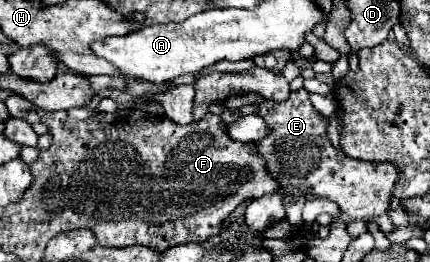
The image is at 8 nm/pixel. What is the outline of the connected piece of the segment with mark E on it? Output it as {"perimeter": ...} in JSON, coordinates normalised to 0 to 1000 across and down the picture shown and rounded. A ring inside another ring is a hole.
{"perimeter":[[[712,340],[679,347],[670,385],[595,393],[595,439],[623,477],[623,515],[595,538],[595,584],[619,615],[619,653],[665,737],[702,721],[707,744],[753,752],[777,767],[809,836],[856,844],[860,828],[893,821],[912,767],[912,721],[926,691],[926,645],[907,622],[856,622],[814,607],[772,553],[758,515],[763,454],[749,447],[721,393]]]}

